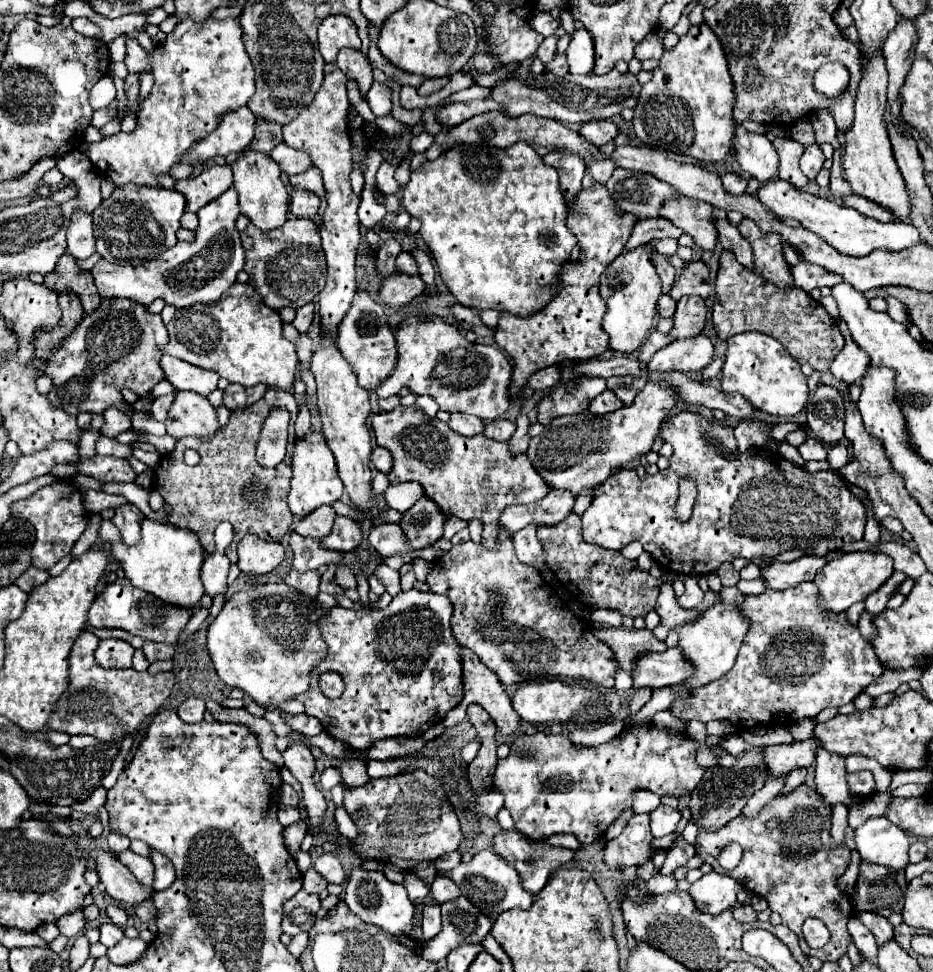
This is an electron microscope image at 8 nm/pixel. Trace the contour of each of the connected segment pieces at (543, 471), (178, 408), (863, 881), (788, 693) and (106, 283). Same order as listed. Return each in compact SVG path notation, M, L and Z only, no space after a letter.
M647 382L635 396L635 402L621 410L603 416L581 412L555 418L539 436L531 438L527 456L553 490L569 490L573 496L579 496L583 490L597 490L613 474L613 468L627 466L651 450L659 434L659 424L675 404L677 400L671 388Z
M177 392L165 426L167 434L175 440L183 436L207 438L219 430L217 410L207 398L195 392Z
M861 862L853 906L855 910L871 910L889 918L891 914L903 910L905 890L907 880L903 870Z
M799 584L795 588L782 591L766 589L757 596L745 596L741 604L741 612L749 620L749 630L741 642L737 664L713 684L703 686L697 692L697 698L673 702L673 714L683 722L689 720L729 720L739 726L739 730L755 728L757 724L765 724L765 712L769 714L787 714L789 722L797 722L801 718L813 718L827 706L843 706L851 702L859 692L863 692L875 678L881 676L883 664L875 656L871 644L859 634L855 626L845 620L845 614L839 616L823 616L817 610L815 584Z
M229 188L219 198L211 200L197 214L199 226L195 230L197 238L193 244L177 242L161 256L139 266L119 266L107 260L99 260L91 270L99 294L103 298L131 298L145 306L149 306L155 298L163 298L167 304L177 308L193 306L195 302L217 302L219 296L235 282L237 272L241 272L245 264L243 246L235 228L235 220L241 214L235 188Z

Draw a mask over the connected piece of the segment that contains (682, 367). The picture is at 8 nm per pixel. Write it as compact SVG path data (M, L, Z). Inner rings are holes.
M701 332L693 338L683 338L667 344L665 348L657 350L651 362L647 364L649 370L677 370L677 372L701 372L711 360L715 358L715 348L709 332Z

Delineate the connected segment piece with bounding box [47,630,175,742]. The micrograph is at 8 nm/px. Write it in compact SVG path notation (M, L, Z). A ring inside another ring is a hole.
M83 630L77 636L69 654L69 686L55 702L47 726L71 736L91 734L101 742L121 742L165 704L175 676L173 672L139 672L135 668L105 670L95 662L97 646L99 638L93 632Z

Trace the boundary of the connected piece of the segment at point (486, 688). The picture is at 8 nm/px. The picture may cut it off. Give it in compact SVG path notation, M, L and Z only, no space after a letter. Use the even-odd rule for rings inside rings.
M463 648L463 686L465 686L465 696L463 696L461 704L445 716L445 720L443 720L443 726L445 726L445 728L451 728L451 726L459 724L459 722L463 720L465 708L467 708L469 704L481 704L481 706L491 714L491 718L495 718L495 724L497 724L501 736L509 736L511 732L515 732L515 730L519 728L519 716L517 716L517 712L513 710L511 700L509 700L509 696L505 694L499 678L497 678L495 672L491 672L491 670L479 660L479 656L475 656L475 652L471 652L469 648Z

